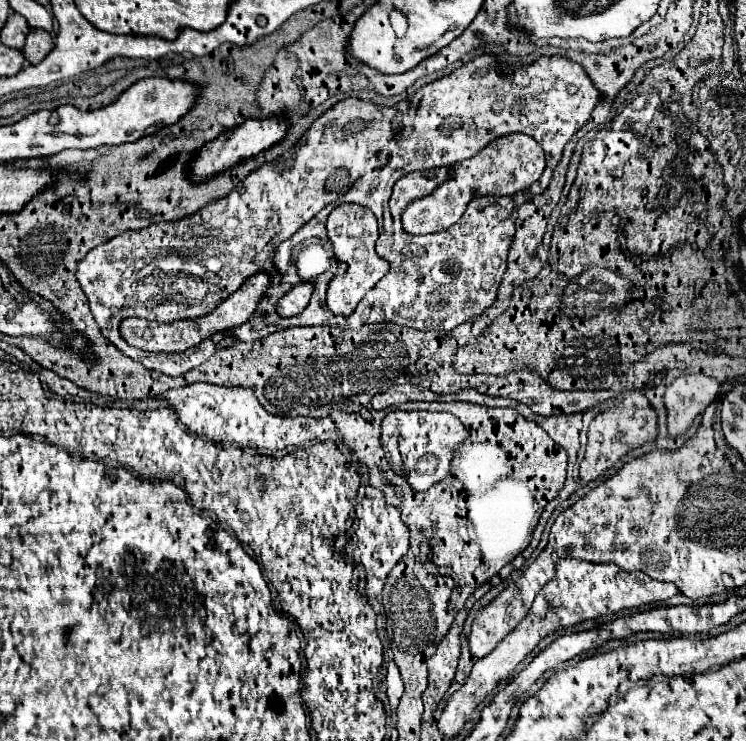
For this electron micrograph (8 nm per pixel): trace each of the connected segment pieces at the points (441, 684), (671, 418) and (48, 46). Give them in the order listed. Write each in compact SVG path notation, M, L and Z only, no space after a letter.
M458 613L458 617L454 619L454 625L450 627L446 637L440 641L436 653L428 661L428 689L422 695L424 721L432 719L434 711L442 703L442 699L454 679L456 665L460 659L460 633L464 627L464 619L466 619L466 613Z
M682 375L678 377L664 395L668 409L668 433L682 435L688 431L696 415L716 399L720 383L706 375Z
M32 29L28 33L28 39L26 39L22 53L28 59L28 63L38 65L52 51L52 47L54 47L54 41L52 41L50 33L46 33L42 29Z

